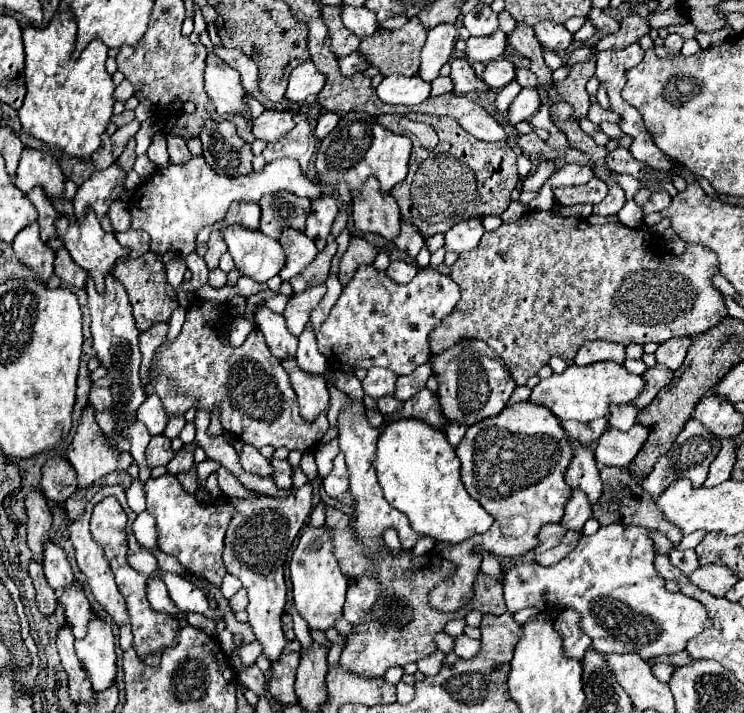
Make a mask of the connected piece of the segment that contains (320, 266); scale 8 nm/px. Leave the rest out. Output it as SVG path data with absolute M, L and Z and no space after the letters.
M329 234L325 250L319 252L315 260L303 272L299 272L299 276L289 280L293 284L293 292L303 292L305 288L309 288L309 284L323 284L329 276L329 266L335 252L337 252L337 242L335 242L335 236Z

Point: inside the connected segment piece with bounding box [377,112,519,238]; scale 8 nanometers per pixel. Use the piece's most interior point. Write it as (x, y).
(461, 177)

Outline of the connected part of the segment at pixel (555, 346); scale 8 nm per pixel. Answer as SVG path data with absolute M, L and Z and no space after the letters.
M531 211L525 212L517 222L511 224L501 224L497 230L493 232L485 232L479 246L475 250L463 252L457 262L451 266L451 278L457 282L459 290L461 290L461 300L457 302L455 310L443 318L443 322L439 322L437 328L431 330L429 334L429 348L433 354L439 354L441 350L455 346L455 342L459 342L461 338L477 338L477 340L485 340L487 346L491 346L507 364L507 368L511 370L511 376L515 380L517 386L523 386L531 376L535 376L541 366L545 366L549 362L551 356L559 356L563 360L573 360L579 346L587 340L609 340L609 342L619 342L623 346L629 346L631 342L637 344L647 344L647 342L655 342L655 344L663 344L671 338L679 338L679 336L699 336L703 332L707 332L709 328L717 326L719 320L723 320L727 316L727 308L723 302L723 294L713 286L711 278L719 272L719 262L717 256L705 248L705 246L687 246L683 254L671 258L669 262L665 262L665 248L657 248L659 238L655 238L653 234L645 232L643 228L627 228L623 224L603 224L603 226L591 226L585 218L561 218L551 214L551 211Z

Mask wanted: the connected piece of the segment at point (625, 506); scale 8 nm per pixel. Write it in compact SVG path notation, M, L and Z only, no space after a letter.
M603 466L601 468L601 480L603 480L603 494L593 506L593 518L597 518L601 526L607 526L607 524L613 524L613 522L637 524L637 526L643 526L647 530L663 532L671 540L673 546L677 546L681 542L683 532L663 516L663 512L661 512L661 508L657 508L653 496L637 484L637 480L629 474L627 468Z

